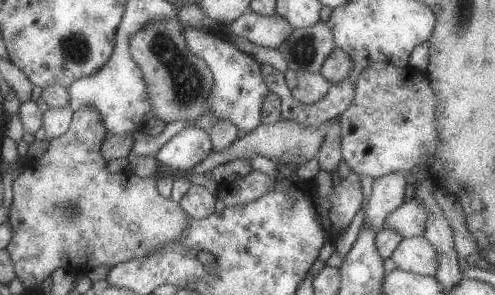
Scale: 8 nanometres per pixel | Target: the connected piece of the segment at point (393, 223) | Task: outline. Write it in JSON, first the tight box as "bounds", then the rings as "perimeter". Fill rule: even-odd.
{"bounds":[383,197,427,237],"perimeter":[[[415,197],[410,202],[396,208],[383,223],[383,227],[393,229],[404,237],[424,235],[427,214],[425,207]]]}

